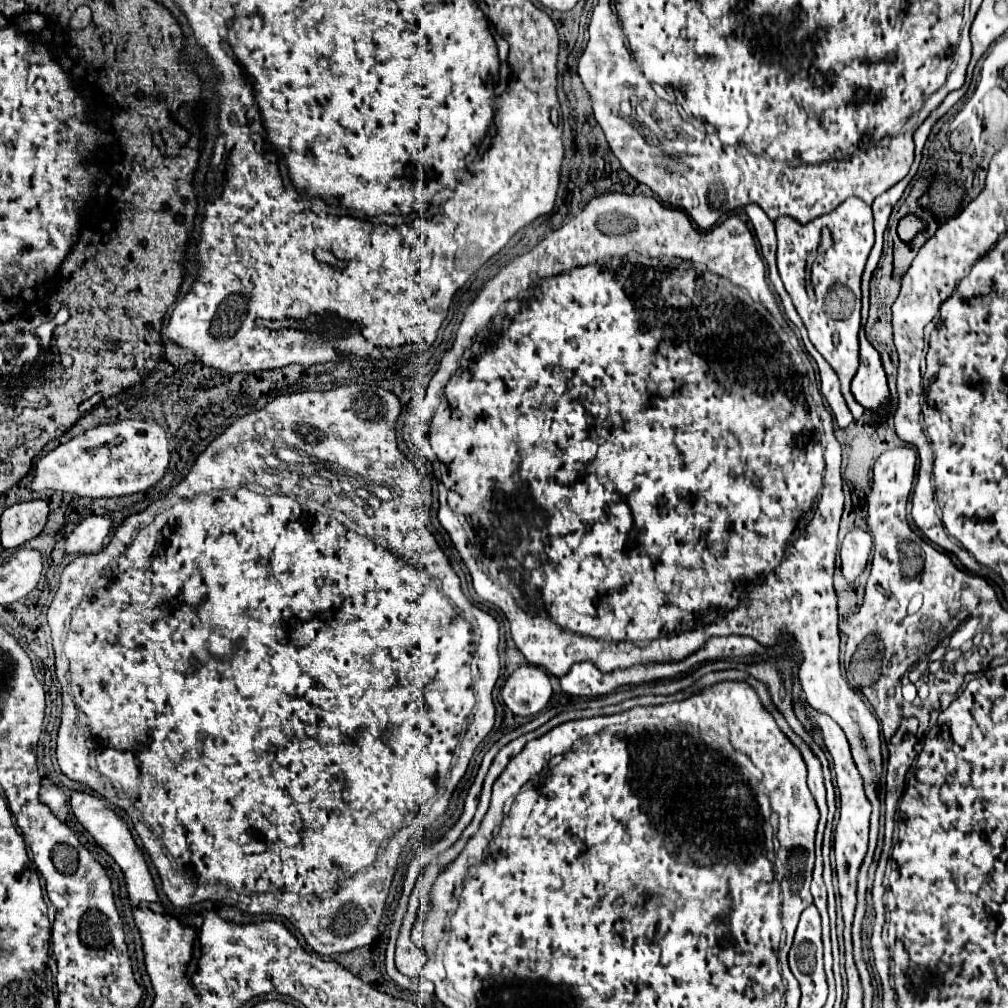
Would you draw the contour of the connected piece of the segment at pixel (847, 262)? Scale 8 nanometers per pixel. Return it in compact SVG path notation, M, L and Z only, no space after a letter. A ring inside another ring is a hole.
M849 197L831 213L821 215L819 219L813 219L807 225L801 225L793 217L779 217L775 221L775 229L779 245L777 267L785 289L791 295L793 305L809 331L811 343L839 375L843 397L853 417L859 419L865 409L855 401L849 387L859 367L857 333L861 327L861 273L875 241L871 205L857 197ZM823 229L831 233L831 247L815 257L807 281L807 257L821 249Z

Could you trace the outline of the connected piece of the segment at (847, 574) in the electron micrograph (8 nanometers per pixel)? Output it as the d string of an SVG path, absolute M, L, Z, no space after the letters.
M853 529L841 543L841 571L847 583L855 583L855 579L865 571L869 561L873 539L863 529Z

